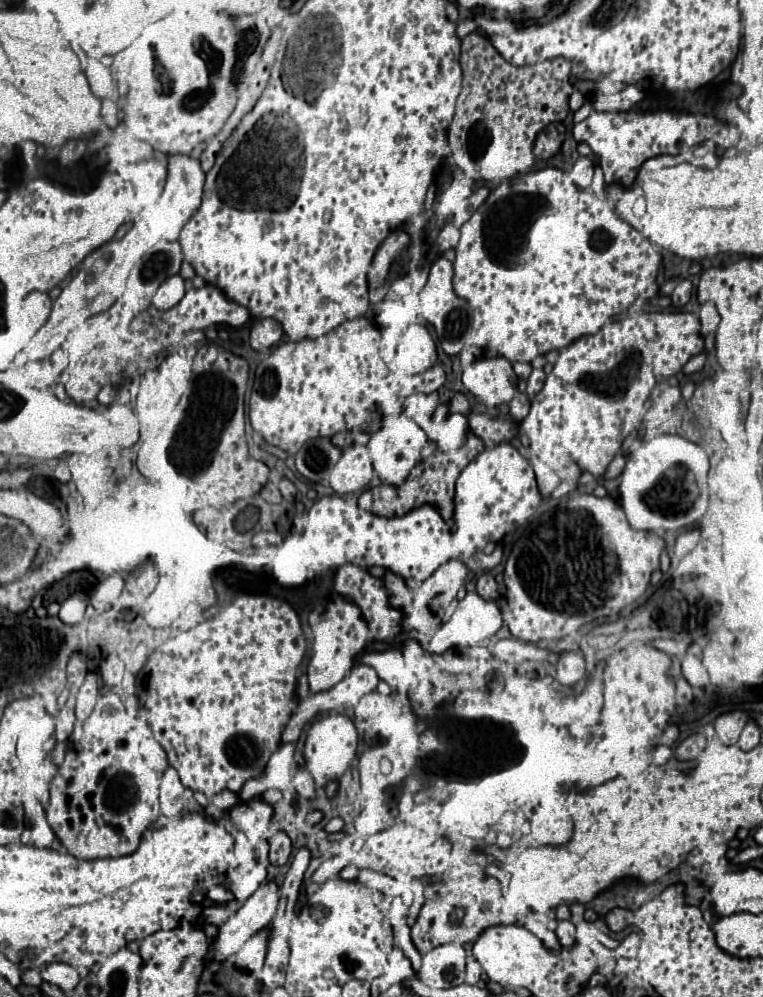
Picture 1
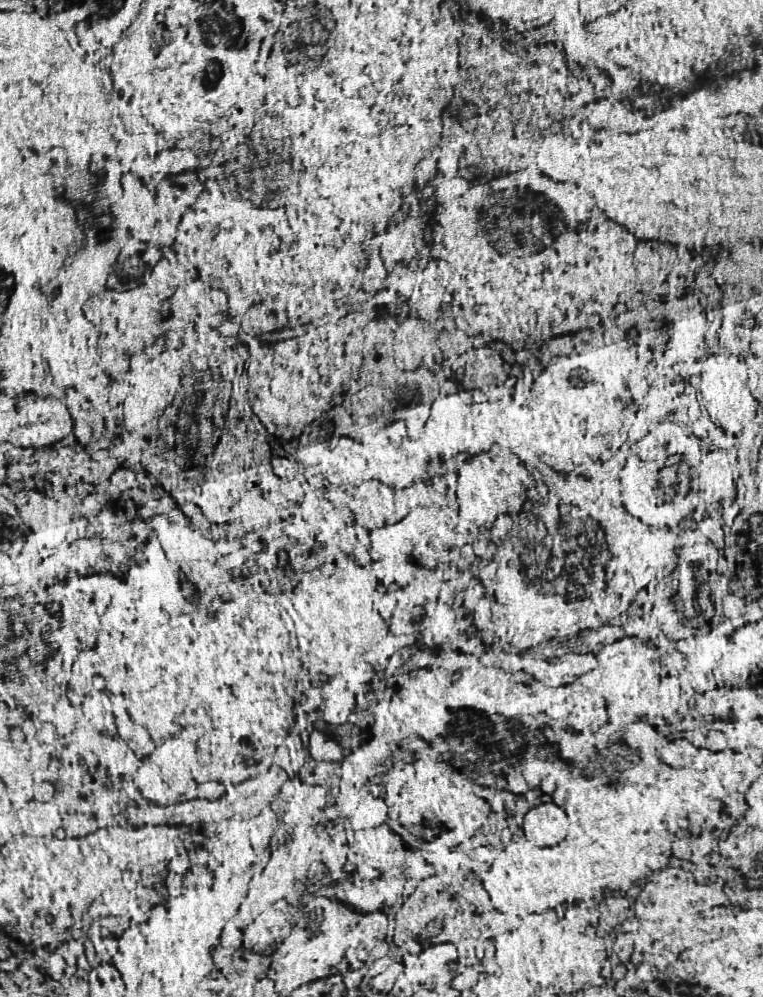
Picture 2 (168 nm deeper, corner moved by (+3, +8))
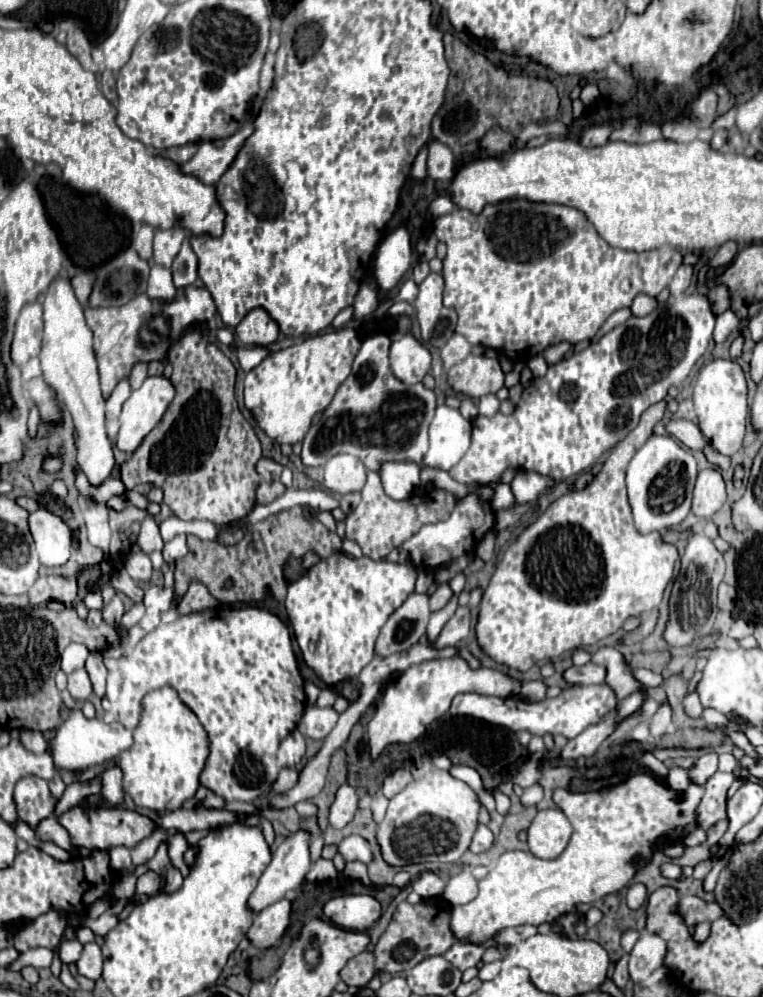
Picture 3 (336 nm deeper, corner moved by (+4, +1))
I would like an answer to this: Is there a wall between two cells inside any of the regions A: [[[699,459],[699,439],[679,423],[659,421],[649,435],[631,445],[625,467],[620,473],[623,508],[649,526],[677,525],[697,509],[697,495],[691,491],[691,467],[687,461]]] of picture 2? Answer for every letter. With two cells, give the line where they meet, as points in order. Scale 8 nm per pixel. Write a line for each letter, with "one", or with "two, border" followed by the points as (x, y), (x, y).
A: one

